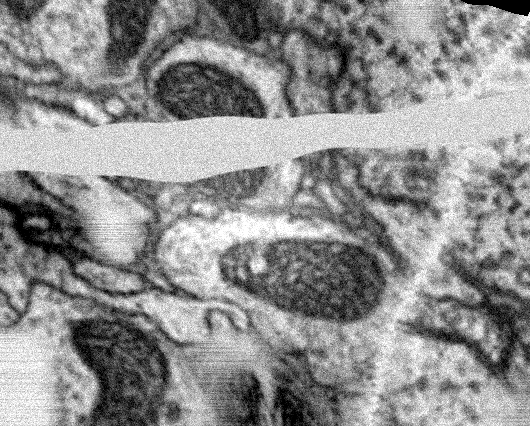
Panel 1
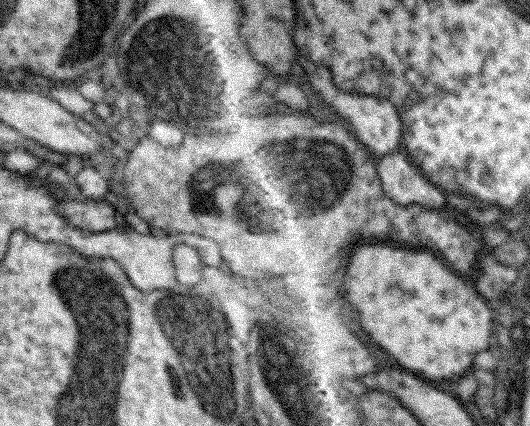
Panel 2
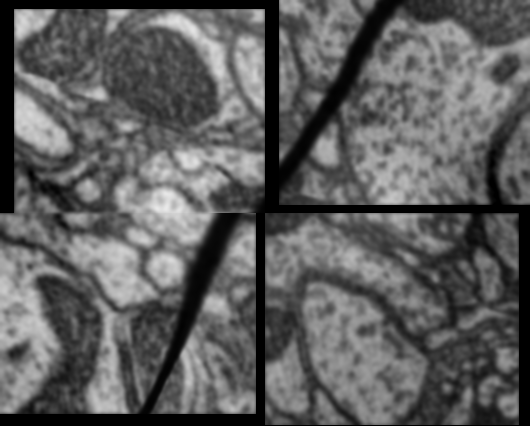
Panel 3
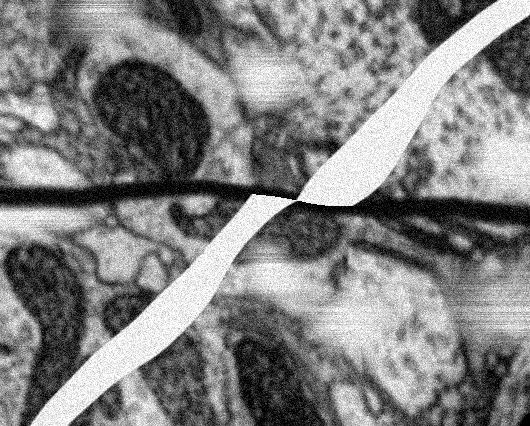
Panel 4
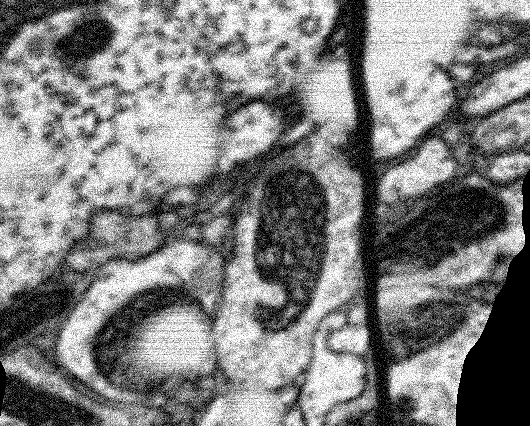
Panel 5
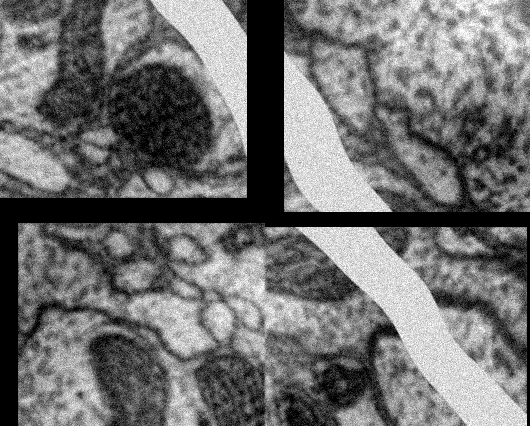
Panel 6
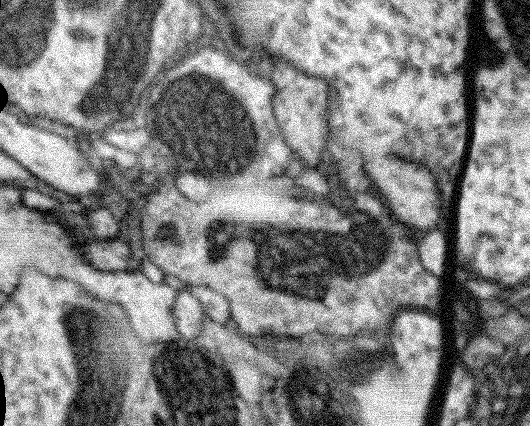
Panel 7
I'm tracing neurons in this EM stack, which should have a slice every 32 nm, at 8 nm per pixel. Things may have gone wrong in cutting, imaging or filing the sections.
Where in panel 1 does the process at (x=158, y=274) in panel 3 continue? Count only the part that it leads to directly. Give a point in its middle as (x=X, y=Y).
(x=223, y=330)

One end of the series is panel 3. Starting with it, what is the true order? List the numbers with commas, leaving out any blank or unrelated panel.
3, 6, 7, 2, 1, 5, 4

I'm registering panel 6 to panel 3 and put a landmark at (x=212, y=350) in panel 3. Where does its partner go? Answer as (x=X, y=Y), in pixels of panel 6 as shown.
(x=289, y=412)

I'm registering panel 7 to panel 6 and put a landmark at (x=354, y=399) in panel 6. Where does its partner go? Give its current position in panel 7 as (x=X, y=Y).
(x=374, y=378)

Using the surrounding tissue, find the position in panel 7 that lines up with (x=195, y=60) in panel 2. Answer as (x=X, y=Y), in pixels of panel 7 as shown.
(x=220, y=119)

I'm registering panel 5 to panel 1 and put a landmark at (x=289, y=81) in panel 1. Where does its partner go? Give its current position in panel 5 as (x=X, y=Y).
(x=124, y=260)

